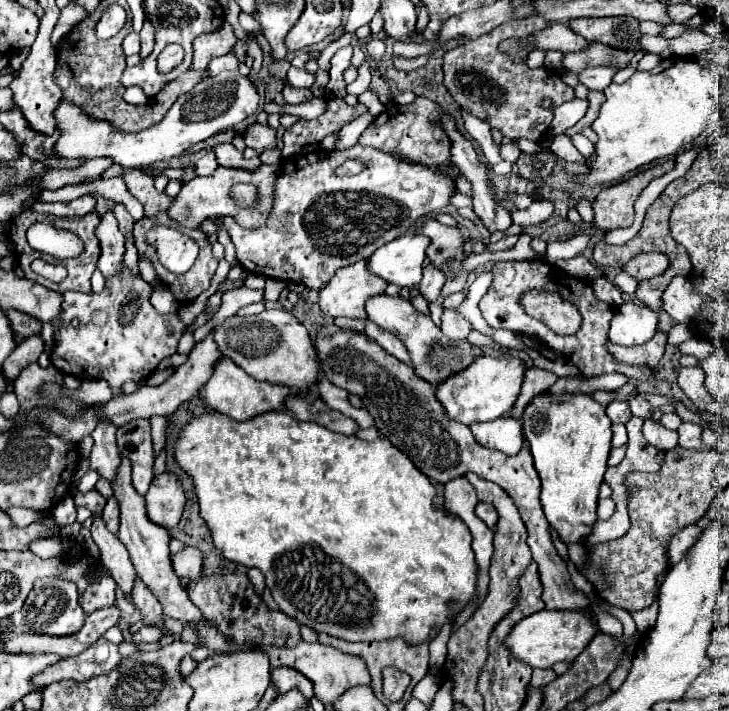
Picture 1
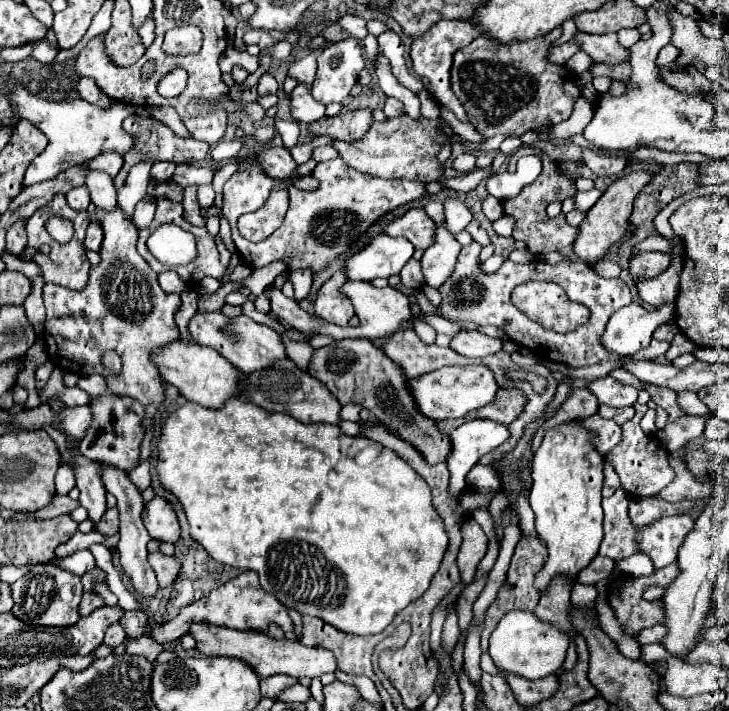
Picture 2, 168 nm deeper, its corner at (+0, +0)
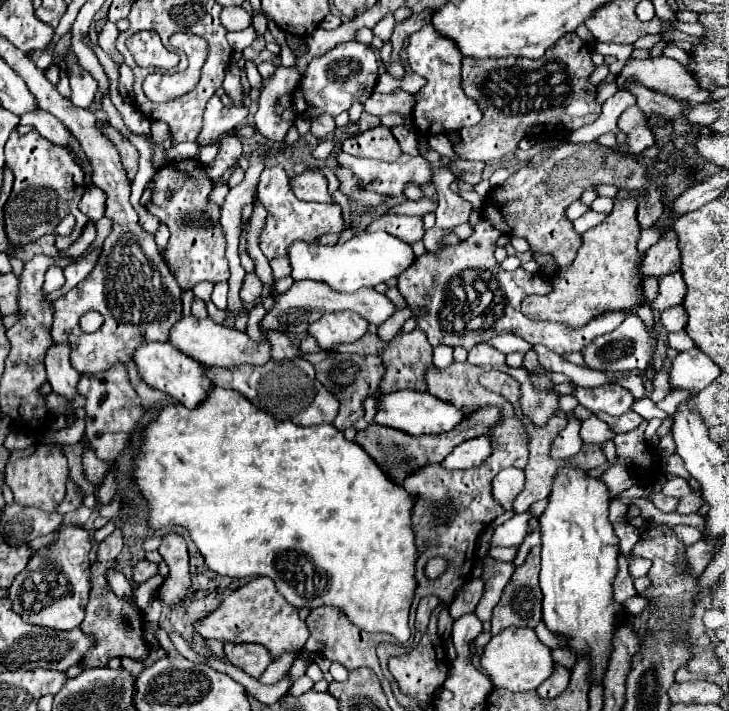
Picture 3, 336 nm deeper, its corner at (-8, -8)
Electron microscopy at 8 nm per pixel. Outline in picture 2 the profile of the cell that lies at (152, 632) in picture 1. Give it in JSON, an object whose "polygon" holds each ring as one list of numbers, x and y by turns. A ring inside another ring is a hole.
{"polygon":[[254,570,242,572,240,576,232,578,224,586,220,586,218,590,212,590,208,596,184,606,176,618,172,618,170,622,160,624,158,628,154,628,152,638,160,644,164,644,168,640,178,640,178,638,182,638,184,634,190,632,190,622,192,620,214,624,214,626,228,626,228,628,236,628,236,630,266,632,270,624,278,624,284,632,292,630,292,620,288,616,288,608,284,604,280,604,270,592,262,590,262,586,258,582,258,574]]}

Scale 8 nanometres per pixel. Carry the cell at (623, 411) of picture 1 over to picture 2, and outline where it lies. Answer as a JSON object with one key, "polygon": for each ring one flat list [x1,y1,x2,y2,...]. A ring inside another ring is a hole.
{"polygon":[[600,406,598,408,598,414,608,418,608,420,616,420,616,424,624,424,628,422,632,416,634,416,634,408,628,406,628,408,608,408,608,406]]}

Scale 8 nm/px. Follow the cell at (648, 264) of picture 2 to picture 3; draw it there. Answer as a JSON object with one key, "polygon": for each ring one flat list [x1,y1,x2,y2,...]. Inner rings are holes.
{"polygon":[[670,230,662,240,658,240,654,246,646,250,642,262,642,274,660,278,676,270,680,270,680,250,678,250,676,234]]}

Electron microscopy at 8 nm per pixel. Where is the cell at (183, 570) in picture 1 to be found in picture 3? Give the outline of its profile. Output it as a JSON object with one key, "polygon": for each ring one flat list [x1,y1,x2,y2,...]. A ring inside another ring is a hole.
{"polygon":[[142,560,142,562,138,562,138,564,132,568,132,572,134,572,134,582,142,584,142,582,146,582,148,578,152,578,152,576,158,574,158,566,156,566,154,562]]}

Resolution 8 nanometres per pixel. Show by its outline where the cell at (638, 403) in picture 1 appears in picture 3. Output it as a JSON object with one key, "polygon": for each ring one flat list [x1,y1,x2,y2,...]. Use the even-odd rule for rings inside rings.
{"polygon":[[602,384,598,388,576,388,574,396,584,408,592,410,594,414,606,412,610,416,622,416,634,404,632,392,622,388,620,384]]}

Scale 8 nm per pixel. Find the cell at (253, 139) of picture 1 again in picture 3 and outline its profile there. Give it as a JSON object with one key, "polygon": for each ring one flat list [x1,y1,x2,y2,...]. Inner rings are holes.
{"polygon":[[308,170,304,174,292,176,290,186,294,196,304,202,332,202,322,170]]}

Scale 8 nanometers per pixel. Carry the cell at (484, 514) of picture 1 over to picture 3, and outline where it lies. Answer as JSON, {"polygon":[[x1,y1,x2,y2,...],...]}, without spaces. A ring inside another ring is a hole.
{"polygon":[[474,578,470,580,464,590,460,592,460,596,450,604,450,616,454,620,458,620,460,616,468,614,468,612,474,612,478,602,482,600,484,596,484,580,482,578]]}

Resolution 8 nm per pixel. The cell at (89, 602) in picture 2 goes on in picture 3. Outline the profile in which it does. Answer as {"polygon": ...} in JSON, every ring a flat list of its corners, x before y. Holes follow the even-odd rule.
{"polygon":[[116,528,106,540,100,542,98,548,98,562,92,566,92,592,90,592,90,602,86,606,86,618,82,622,82,630,90,636,94,636,96,644,94,648,90,648,90,652,84,656,84,666,106,666,110,658,114,656,130,656,130,658,138,658,144,660,150,654,148,644,144,642,144,630,142,630,142,622,144,616,138,608,130,606,126,600,120,600,112,594,112,590,106,584,106,570,116,566,116,556,120,554,124,546,124,534,122,528]]}

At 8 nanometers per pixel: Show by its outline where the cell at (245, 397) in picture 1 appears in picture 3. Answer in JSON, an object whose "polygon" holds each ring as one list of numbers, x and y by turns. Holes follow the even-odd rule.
{"polygon":[[158,342,156,344,142,344,134,352,134,362,136,362,142,378,152,388,166,392,170,398,184,404,186,408,198,408,200,402,204,402,204,394,208,394,214,388,214,384,208,380,208,376,204,372,206,366,200,364,198,360,192,360,192,356,184,356,184,352,180,352,178,348,172,348,172,344,168,344,168,342,164,342,164,344,158,344]]}

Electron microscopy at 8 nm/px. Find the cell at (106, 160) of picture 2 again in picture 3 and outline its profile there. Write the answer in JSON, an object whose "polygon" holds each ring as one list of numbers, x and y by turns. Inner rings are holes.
{"polygon":[[108,21,98,36,99,46,111,56,118,68,120,68,122,62,124,61,123,56,118,52,118,50,116,50,115,47,116,38,119,32,120,31,118,30,116,24]]}

